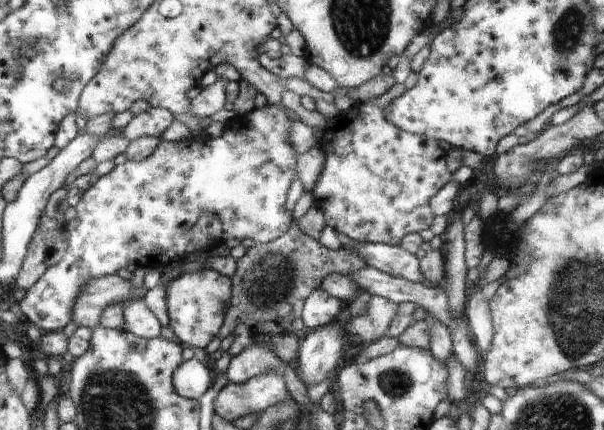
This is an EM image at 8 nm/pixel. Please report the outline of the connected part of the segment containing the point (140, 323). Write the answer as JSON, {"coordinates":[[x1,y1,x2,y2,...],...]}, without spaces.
{"coordinates":[[128,296,123,309,125,318,124,330,146,339,160,336,160,322,152,311,148,309,143,296]]}

